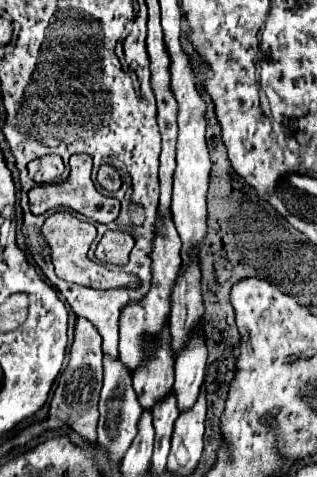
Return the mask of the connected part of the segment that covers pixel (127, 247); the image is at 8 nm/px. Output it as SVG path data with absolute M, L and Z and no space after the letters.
M108 232L104 240L98 242L94 256L106 264L124 266L128 262L128 254L134 248L134 238L126 232Z

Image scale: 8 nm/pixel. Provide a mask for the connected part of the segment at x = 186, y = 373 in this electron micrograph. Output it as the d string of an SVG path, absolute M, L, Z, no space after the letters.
M194 336L190 344L178 354L176 360L176 406L180 412L190 410L200 394L204 382L204 368L206 368L206 344L202 336Z

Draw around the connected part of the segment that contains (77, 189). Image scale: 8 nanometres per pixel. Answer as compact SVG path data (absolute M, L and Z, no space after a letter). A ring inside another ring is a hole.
M74 154L70 158L70 174L68 174L66 180L50 182L50 184L40 184L40 186L34 186L34 188L28 190L30 211L35 215L40 215L53 208L72 208L74 212L80 212L80 214L84 214L84 216L88 216L92 220L112 222L118 216L120 204L118 204L116 198L102 196L96 190L92 178L90 178L90 172L92 172L92 158L88 154ZM34 206L40 206L40 208L34 208Z

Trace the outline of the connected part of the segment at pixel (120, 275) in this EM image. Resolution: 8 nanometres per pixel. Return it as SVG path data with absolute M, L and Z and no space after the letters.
M56 212L48 216L48 220L42 224L42 236L46 244L52 250L52 264L56 268L58 278L68 278L68 282L76 282L94 290L110 290L110 288L138 288L140 278L126 272L110 272L102 264L94 264L86 258L86 252L90 248L90 242L96 238L96 226L78 220L70 212Z

